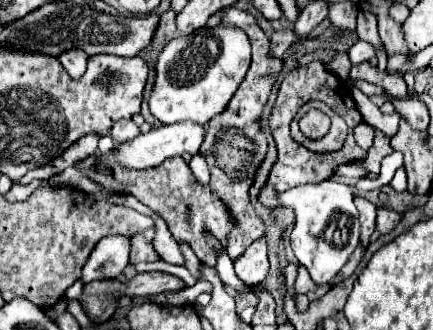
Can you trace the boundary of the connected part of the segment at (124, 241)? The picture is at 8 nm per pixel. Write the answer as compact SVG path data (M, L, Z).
M107 236L103 238L87 258L83 266L81 282L111 280L117 278L129 264L129 238L127 236Z

